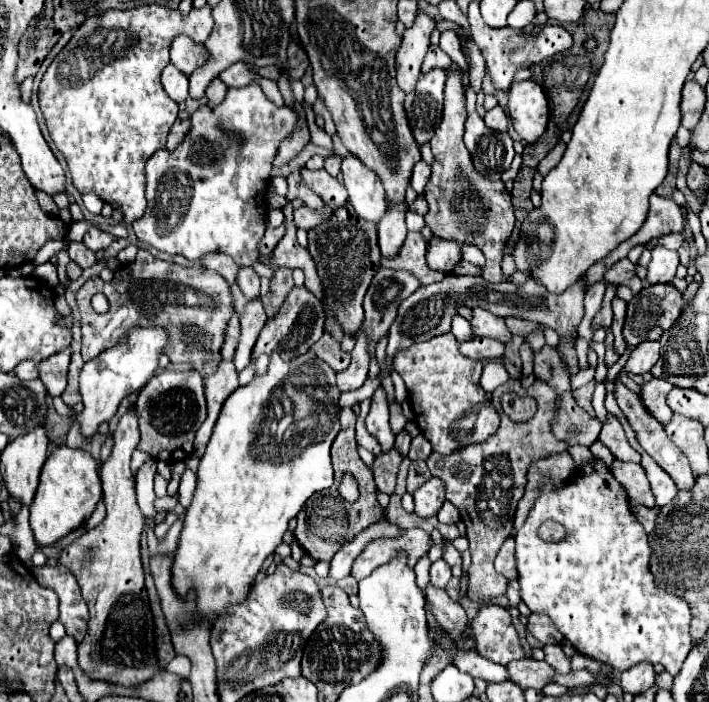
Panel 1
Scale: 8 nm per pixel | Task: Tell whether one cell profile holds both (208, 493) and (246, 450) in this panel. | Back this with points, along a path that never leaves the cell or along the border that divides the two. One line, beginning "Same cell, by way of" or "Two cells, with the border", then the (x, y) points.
Same cell, by way of (224, 470)

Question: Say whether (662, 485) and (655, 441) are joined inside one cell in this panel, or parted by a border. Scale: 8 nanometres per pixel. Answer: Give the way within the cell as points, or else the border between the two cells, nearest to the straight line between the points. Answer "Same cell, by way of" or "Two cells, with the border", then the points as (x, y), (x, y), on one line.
Two cells, with the border (642, 453), (650, 455), (653, 461), (671, 476), (671, 479), (673, 479), (680, 490)

